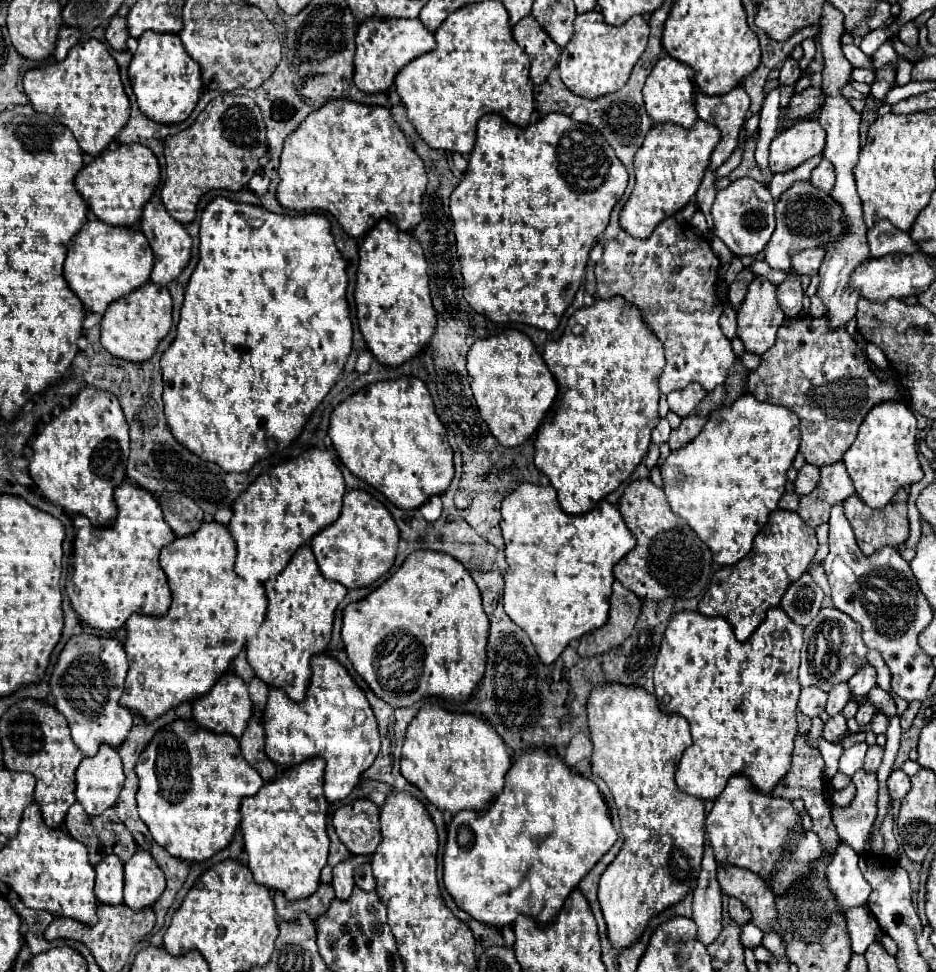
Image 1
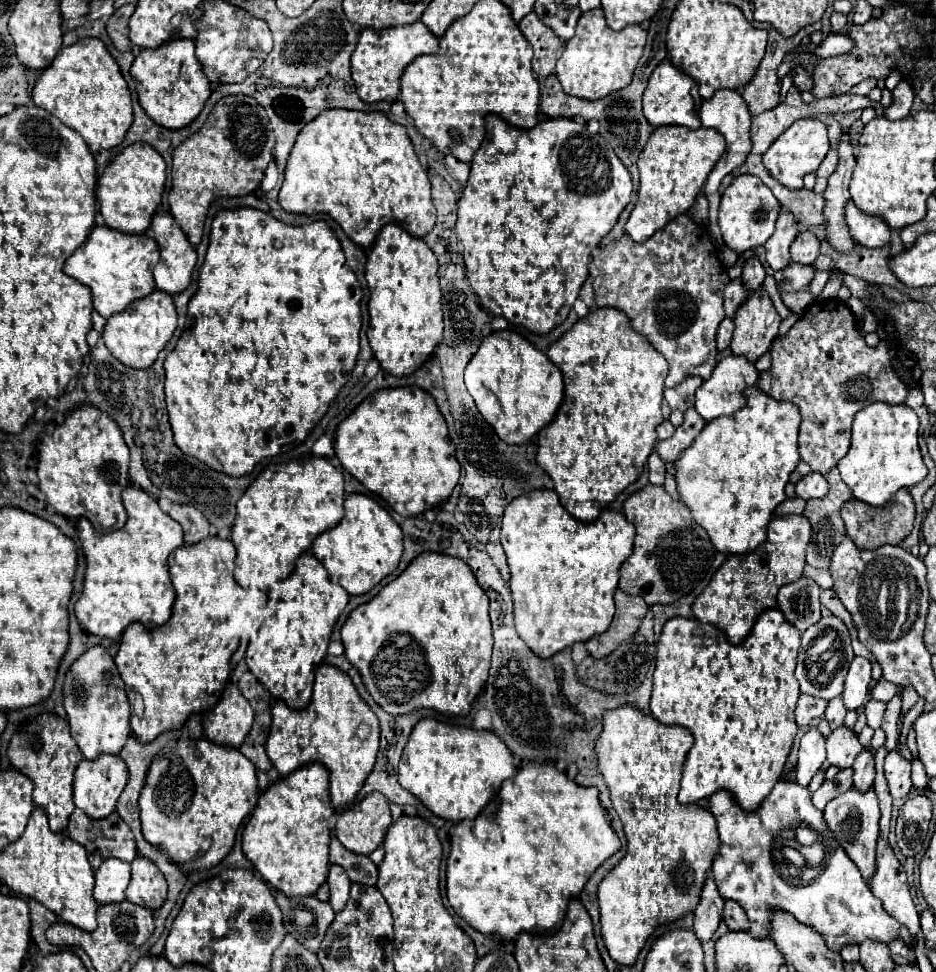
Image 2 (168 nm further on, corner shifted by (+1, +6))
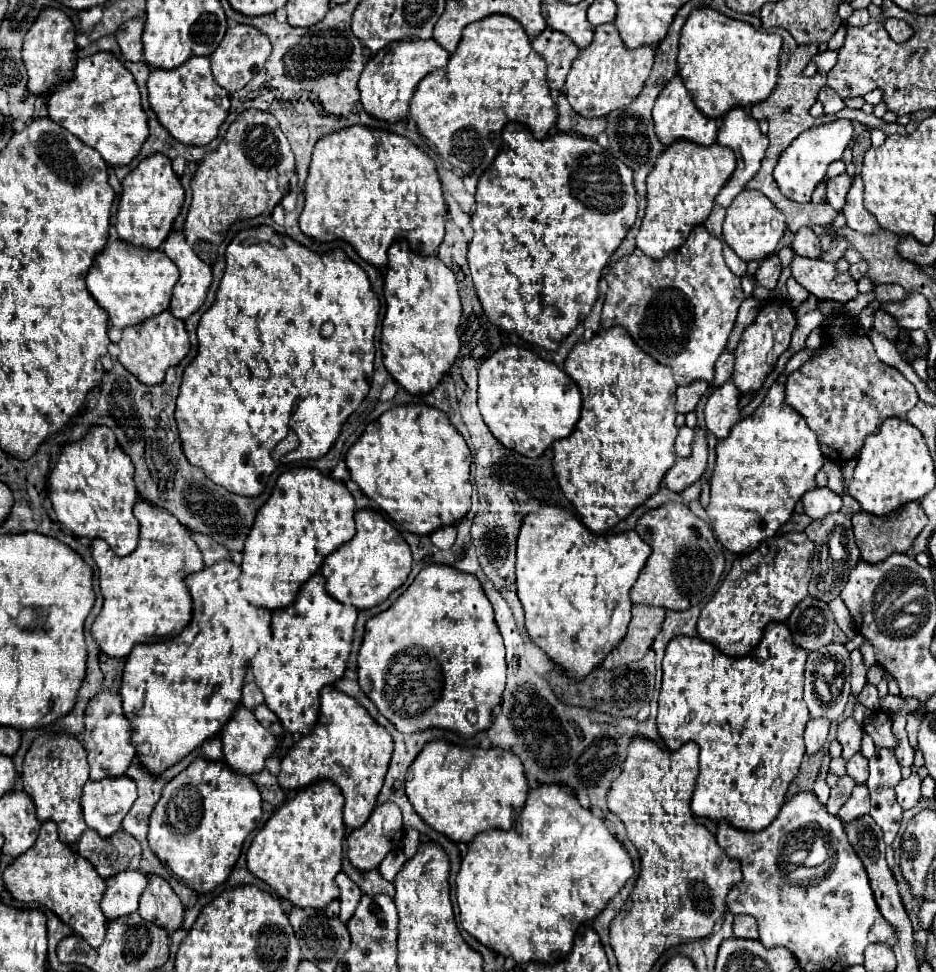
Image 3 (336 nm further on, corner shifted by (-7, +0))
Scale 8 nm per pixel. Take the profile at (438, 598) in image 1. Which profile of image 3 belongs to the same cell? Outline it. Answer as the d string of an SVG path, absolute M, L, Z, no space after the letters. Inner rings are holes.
M427 565L387 611L371 617L357 657L359 687L371 697L379 713L403 733L439 727L473 737L477 731L485 731L491 725L493 707L501 701L505 671L503 637L479 579L449 565Z

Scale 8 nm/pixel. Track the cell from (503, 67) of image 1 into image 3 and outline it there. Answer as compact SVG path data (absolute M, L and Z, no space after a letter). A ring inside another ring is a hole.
M489 15L467 25L455 53L449 57L449 63L443 69L431 71L431 75L425 75L419 81L409 103L409 117L417 123L419 133L437 147L439 155L447 163L461 169L463 175L481 175L499 151L501 129L507 121L523 123L535 137L543 139L555 125L557 109L547 85L545 61L529 45L529 37L519 21L505 15Z

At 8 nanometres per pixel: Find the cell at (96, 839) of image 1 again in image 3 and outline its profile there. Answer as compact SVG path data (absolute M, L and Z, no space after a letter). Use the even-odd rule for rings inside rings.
M87 829L77 847L81 857L87 857L103 879L127 869L137 869L141 861L139 841L125 831L117 831L111 837L101 837L99 833Z

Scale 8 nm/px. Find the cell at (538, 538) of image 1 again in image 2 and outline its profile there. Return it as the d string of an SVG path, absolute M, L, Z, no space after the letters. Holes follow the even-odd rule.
M531 491L509 503L503 515L501 543L511 569L509 585L515 601L515 629L535 655L547 659L573 643L607 631L615 615L613 593L619 581L619 567L631 555L633 539L635 527L621 513L607 511L593 523L577 521L561 507L555 491Z

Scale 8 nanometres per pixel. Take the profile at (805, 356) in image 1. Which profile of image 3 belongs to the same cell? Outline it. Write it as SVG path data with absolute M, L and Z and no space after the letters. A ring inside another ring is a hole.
M833 313L825 317L823 343L817 353L787 377L785 399L815 431L821 453L831 461L847 461L861 449L867 433L877 431L887 417L903 419L919 395L903 373L879 361L869 337L857 333L851 315Z

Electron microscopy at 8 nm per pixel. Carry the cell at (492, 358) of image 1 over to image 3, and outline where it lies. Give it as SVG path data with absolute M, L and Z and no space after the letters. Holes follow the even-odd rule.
M507 345L497 349L479 367L479 409L491 433L505 447L515 449L525 457L539 457L553 441L567 437L575 427L581 411L581 393L575 381L571 381L571 377L567 377L567 373L561 371L555 363L541 359L525 347Z

